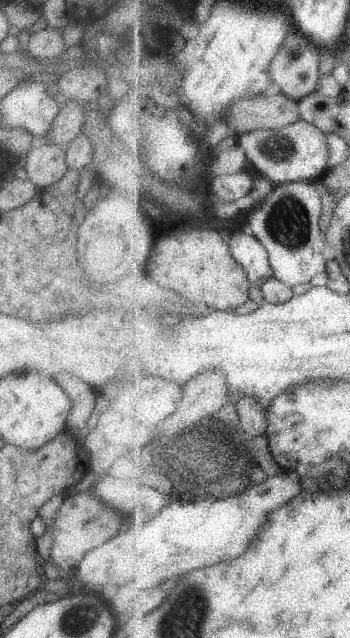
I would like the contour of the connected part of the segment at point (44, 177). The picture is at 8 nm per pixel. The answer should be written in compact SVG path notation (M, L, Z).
M36 142L29 150L22 168L27 174L26 179L38 190L53 185L68 170L64 160L64 147Z

